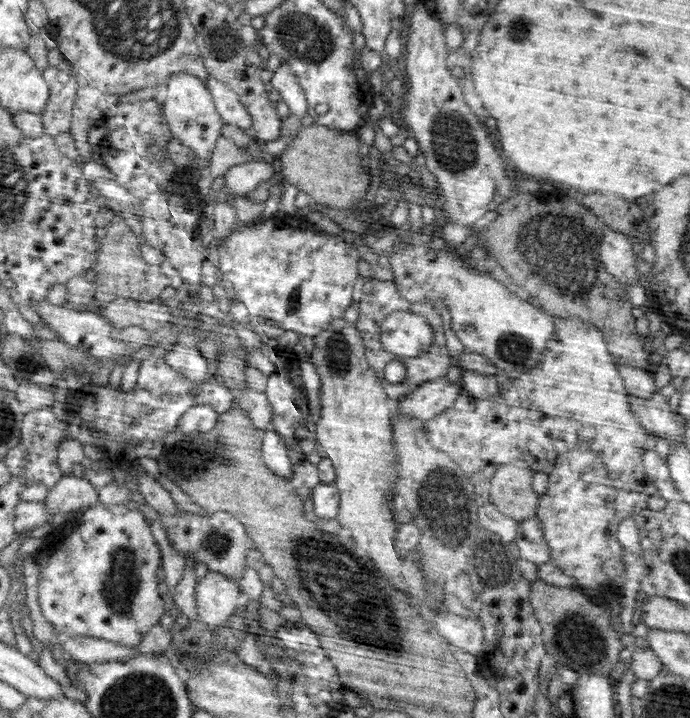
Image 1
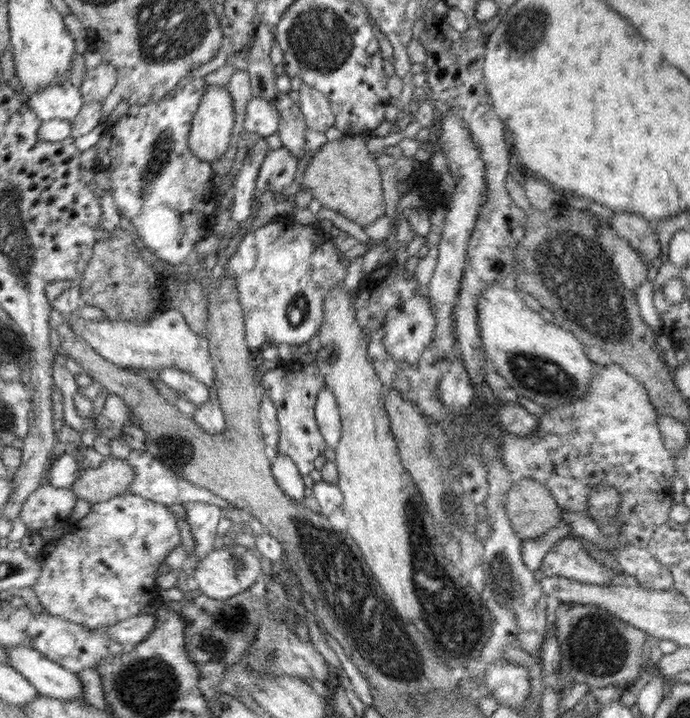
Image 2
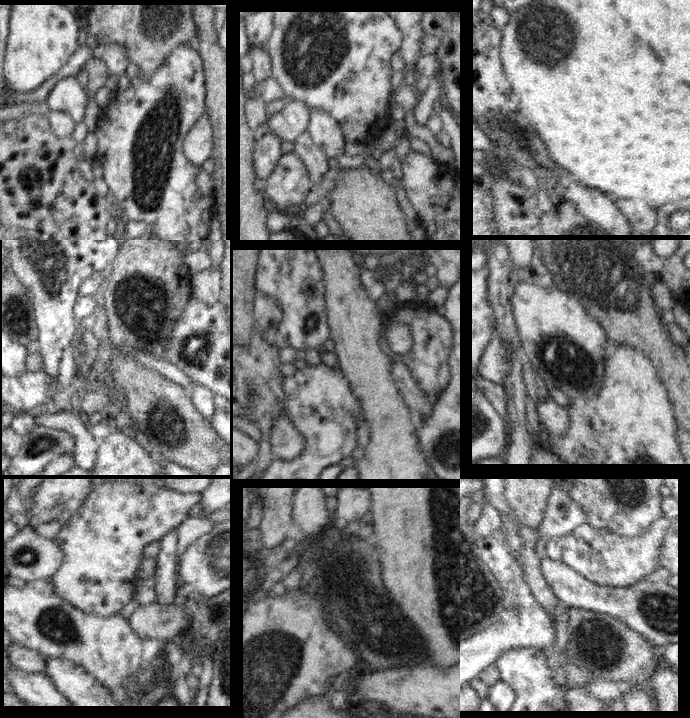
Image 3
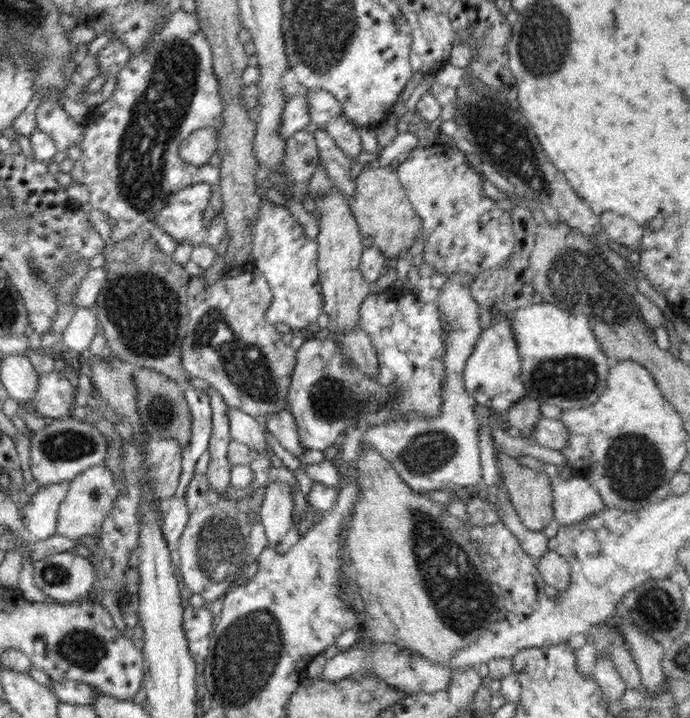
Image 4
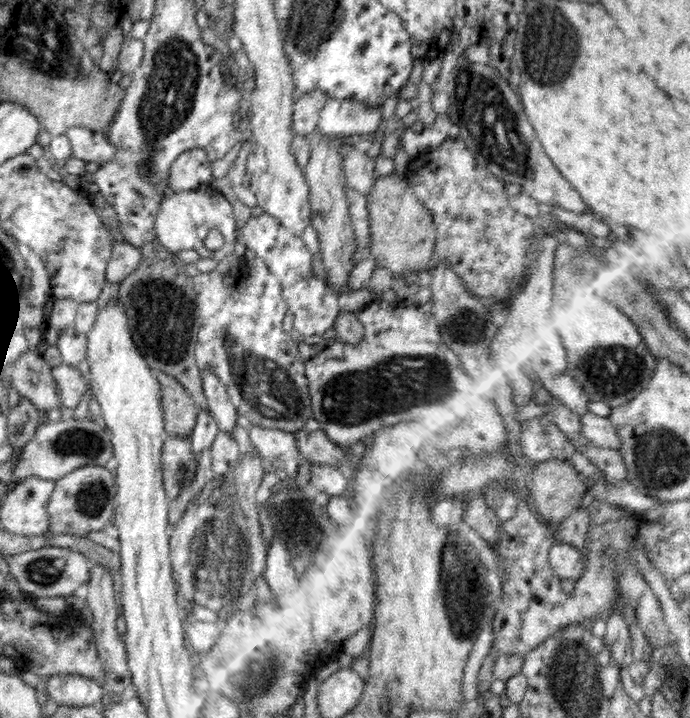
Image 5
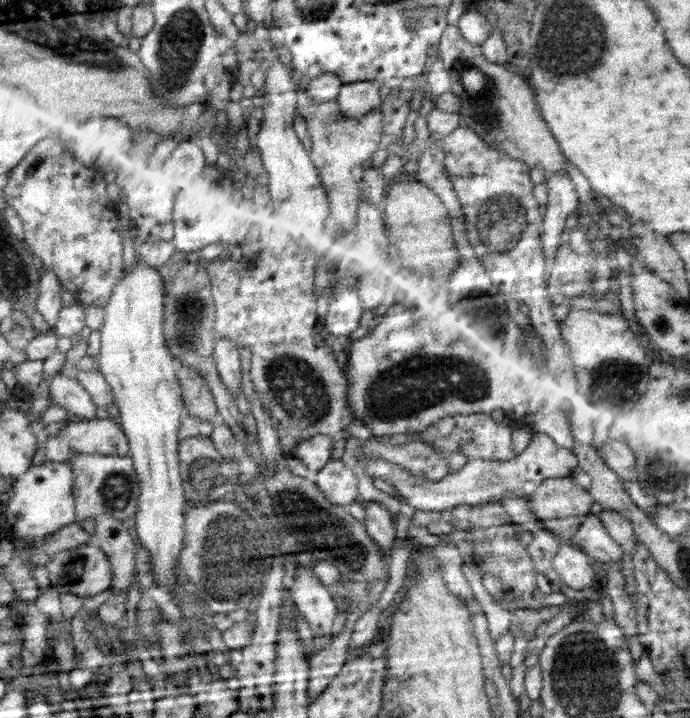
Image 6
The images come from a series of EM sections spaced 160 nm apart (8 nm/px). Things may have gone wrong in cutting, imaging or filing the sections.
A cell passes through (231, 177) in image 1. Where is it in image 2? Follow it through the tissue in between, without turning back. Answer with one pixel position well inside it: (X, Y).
(277, 172)

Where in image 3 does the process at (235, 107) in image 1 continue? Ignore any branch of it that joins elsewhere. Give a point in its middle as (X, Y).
(288, 124)

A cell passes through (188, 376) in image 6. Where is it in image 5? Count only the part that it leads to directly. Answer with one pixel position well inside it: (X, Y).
(180, 410)

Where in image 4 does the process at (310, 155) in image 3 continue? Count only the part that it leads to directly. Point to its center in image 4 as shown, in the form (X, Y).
(333, 159)

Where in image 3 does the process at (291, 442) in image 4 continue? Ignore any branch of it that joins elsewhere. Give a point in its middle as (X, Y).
(287, 443)

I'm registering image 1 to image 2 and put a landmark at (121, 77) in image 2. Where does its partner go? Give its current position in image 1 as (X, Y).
(90, 61)

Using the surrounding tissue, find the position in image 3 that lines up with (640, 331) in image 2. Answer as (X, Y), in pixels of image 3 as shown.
(629, 285)

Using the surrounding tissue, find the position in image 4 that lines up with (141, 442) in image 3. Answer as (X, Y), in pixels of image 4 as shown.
(137, 441)

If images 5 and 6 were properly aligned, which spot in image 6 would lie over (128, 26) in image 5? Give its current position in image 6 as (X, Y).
(126, 2)

